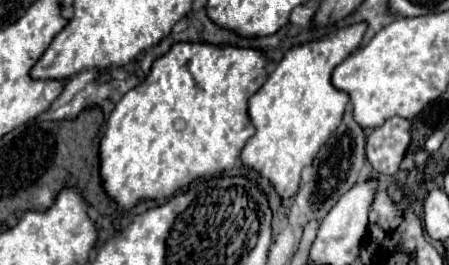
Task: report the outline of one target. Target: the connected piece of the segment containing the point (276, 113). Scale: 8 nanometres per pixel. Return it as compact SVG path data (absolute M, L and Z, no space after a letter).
M358 21L292 47L270 73L268 81L250 97L248 115L256 133L248 139L240 157L246 167L254 169L262 179L268 179L284 199L298 191L302 169L312 163L342 121L348 93L332 85L332 71L360 45L366 27L366 21Z

